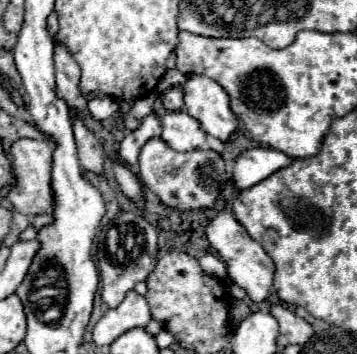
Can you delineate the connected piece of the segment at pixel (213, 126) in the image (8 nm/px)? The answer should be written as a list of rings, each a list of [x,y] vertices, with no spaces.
[[[186,75],[180,87],[184,91],[186,113],[198,119],[200,127],[204,127],[208,135],[226,143],[230,133],[238,129],[238,119],[230,109],[226,91],[206,75]]]

